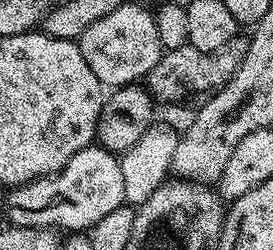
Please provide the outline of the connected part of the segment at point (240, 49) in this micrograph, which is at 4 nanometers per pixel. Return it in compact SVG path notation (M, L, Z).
M237 37L214 53L202 53L202 49L184 46L173 51L165 50L158 65L146 77L146 86L153 100L160 103L177 103L180 107L195 109L206 102L214 93L218 93L234 77L244 60L246 43L243 38Z

